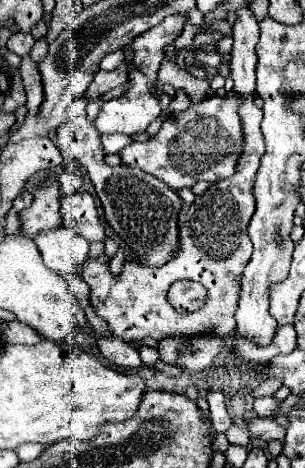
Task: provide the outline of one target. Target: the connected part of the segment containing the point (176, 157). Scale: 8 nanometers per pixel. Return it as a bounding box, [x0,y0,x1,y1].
[119,92,243,192]

